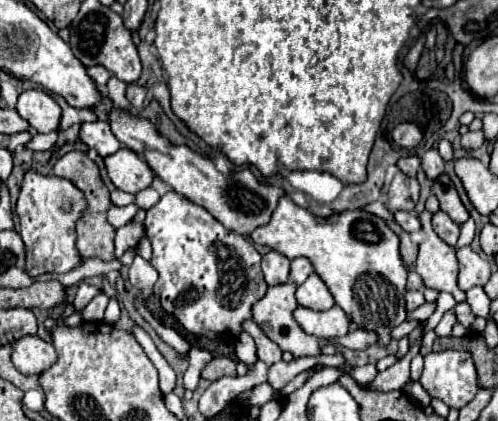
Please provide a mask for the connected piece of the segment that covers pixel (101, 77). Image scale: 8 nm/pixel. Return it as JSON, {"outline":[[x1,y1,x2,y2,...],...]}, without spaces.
{"outline":[[91,66,91,68,87,68,87,72,89,72,89,76,95,80,95,84,99,86,99,90,103,90,105,88,105,84,107,84,107,80,109,80,109,72,107,72,107,68,103,68,103,66]]}

